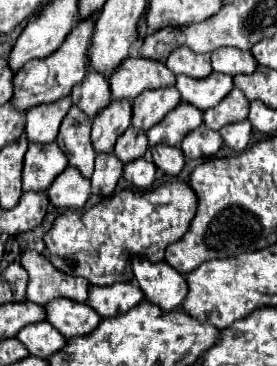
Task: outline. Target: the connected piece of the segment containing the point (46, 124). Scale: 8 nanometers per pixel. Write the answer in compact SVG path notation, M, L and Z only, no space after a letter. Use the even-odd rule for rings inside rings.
M70 96L60 98L52 104L40 104L38 108L30 108L26 112L26 136L28 142L48 144L58 136L58 128L72 106Z

